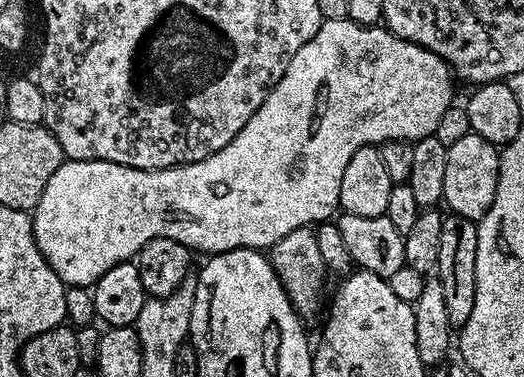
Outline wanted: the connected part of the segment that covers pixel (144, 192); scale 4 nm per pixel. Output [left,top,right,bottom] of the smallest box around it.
[31,17,457,288]

